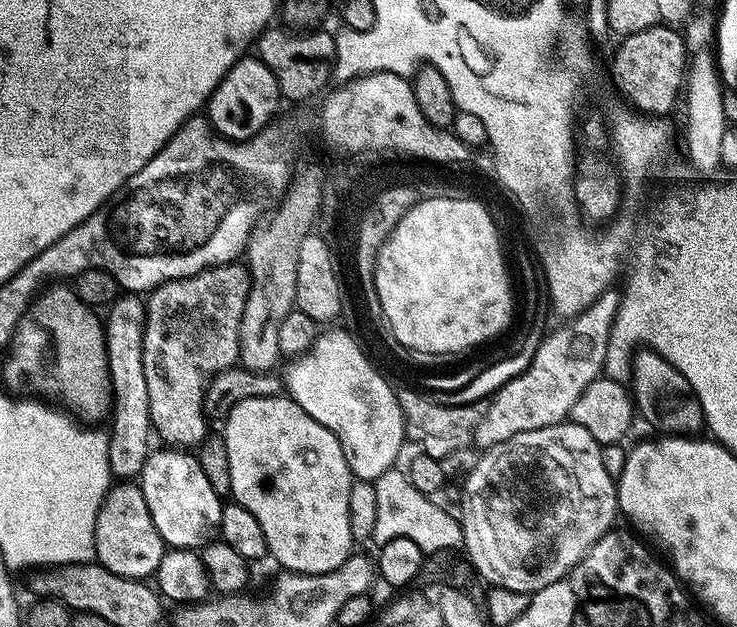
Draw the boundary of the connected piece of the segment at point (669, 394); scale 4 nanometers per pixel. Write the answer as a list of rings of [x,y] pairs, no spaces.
[[[644,350],[635,357],[634,373],[630,378],[630,392],[635,407],[644,420],[668,438],[696,438],[705,431],[704,411],[692,395],[690,382],[673,365],[651,350]]]

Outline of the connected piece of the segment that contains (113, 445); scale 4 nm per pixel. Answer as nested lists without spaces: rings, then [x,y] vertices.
[[[121,294],[107,305],[108,320],[103,321],[104,337],[108,343],[108,369],[112,375],[112,403],[114,407],[110,412],[110,421],[112,420],[112,432],[108,436],[108,465],[112,471],[112,476],[116,478],[136,478],[139,477],[140,471],[144,468],[144,463],[148,461],[150,455],[150,447],[148,448],[148,435],[153,435],[154,429],[152,426],[152,415],[150,414],[150,394],[146,390],[146,374],[144,373],[144,323],[146,321],[146,304],[139,295],[136,294]]]

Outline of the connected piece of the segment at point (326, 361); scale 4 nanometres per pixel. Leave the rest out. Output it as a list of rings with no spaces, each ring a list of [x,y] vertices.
[[[332,328],[329,332],[321,331],[307,351],[296,356],[291,363],[284,376],[288,383],[287,395],[292,397],[295,404],[302,406],[302,410],[306,410],[310,418],[326,426],[326,430],[330,430],[334,438],[338,438],[353,477],[375,482],[379,476],[386,474],[386,470],[393,468],[400,456],[400,447],[406,444],[404,415],[396,397],[396,388],[387,384],[389,381],[385,373],[373,363],[363,347],[360,349],[359,342],[340,328]]]

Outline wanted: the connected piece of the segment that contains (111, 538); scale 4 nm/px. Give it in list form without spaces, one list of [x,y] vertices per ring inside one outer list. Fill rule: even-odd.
[[[116,482],[109,487],[96,515],[96,560],[106,570],[124,576],[127,580],[144,580],[158,570],[166,545],[150,518],[150,506],[142,494],[139,483]]]

